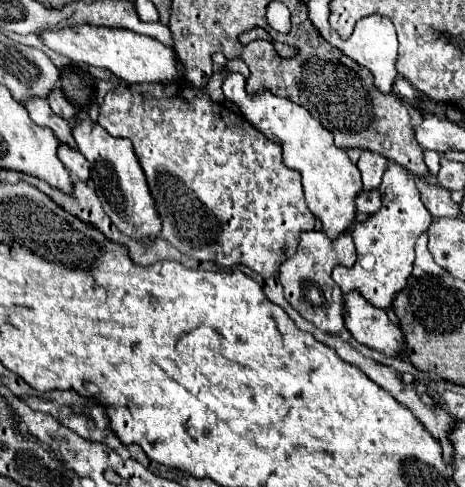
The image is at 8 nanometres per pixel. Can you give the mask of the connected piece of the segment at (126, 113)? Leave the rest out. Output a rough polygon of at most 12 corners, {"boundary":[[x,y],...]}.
{"boundary":[[185,80],[119,86],[183,254],[273,276],[313,230],[299,172]]}

